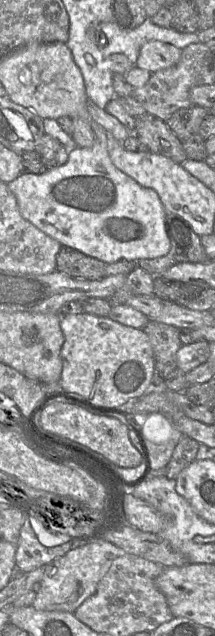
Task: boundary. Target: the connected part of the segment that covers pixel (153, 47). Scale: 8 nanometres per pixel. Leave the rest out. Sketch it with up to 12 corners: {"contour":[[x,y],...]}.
{"contour":[[148,41],[135,66],[150,73],[176,65],[180,48]]}

